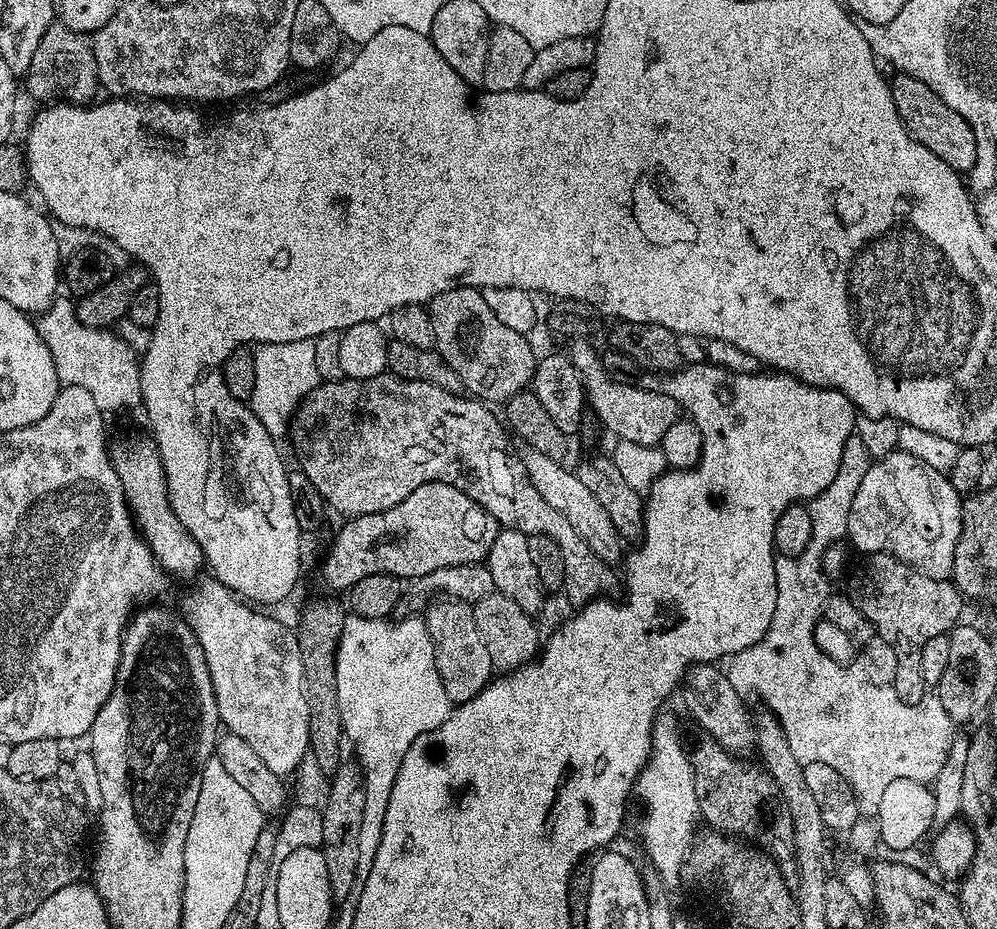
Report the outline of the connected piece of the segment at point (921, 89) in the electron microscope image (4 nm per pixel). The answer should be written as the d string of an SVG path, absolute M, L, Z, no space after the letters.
M903 74L893 75L890 80L892 97L894 98L894 110L898 110L898 118L906 126L906 130L930 154L938 154L946 166L950 166L956 172L967 174L972 167L977 167L980 159L980 143L976 141L974 130L958 110L950 110L926 82L918 82L918 78Z

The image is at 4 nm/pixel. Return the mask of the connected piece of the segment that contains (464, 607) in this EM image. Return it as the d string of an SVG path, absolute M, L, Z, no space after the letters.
M451 598L433 600L436 601L429 606L428 613L423 613L422 619L430 634L430 642L434 646L438 678L453 705L465 704L492 683L492 659L486 650L486 642L482 642L482 634L478 634L478 626L472 613L473 605Z

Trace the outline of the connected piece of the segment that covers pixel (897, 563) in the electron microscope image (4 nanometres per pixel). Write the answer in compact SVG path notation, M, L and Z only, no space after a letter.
M873 552L852 576L847 595L856 601L858 610L872 623L875 635L889 640L898 654L898 674L894 674L891 688L907 704L919 704L926 696L922 678L922 648L930 638L951 633L961 623L960 611L966 605L951 579L926 578L906 562L884 552Z

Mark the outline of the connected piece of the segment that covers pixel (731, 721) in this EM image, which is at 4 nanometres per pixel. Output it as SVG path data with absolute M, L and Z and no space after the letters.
M715 663L693 664L688 669L683 681L684 700L692 711L692 716L709 732L711 739L730 754L740 754L743 748L752 748L754 744L754 724L748 721L748 712L744 709L745 697L736 693L730 686L727 675L720 672Z

